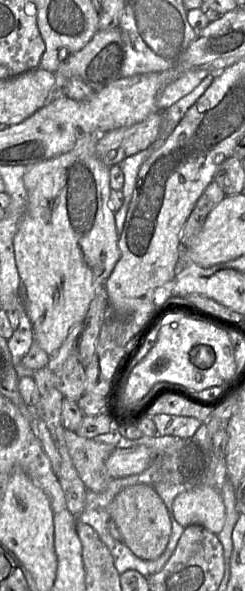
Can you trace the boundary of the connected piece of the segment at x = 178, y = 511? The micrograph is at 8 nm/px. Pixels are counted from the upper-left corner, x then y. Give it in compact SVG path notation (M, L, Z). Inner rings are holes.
M208 484L196 485L174 499L173 514L184 528L200 525L218 535L225 523L221 492Z

